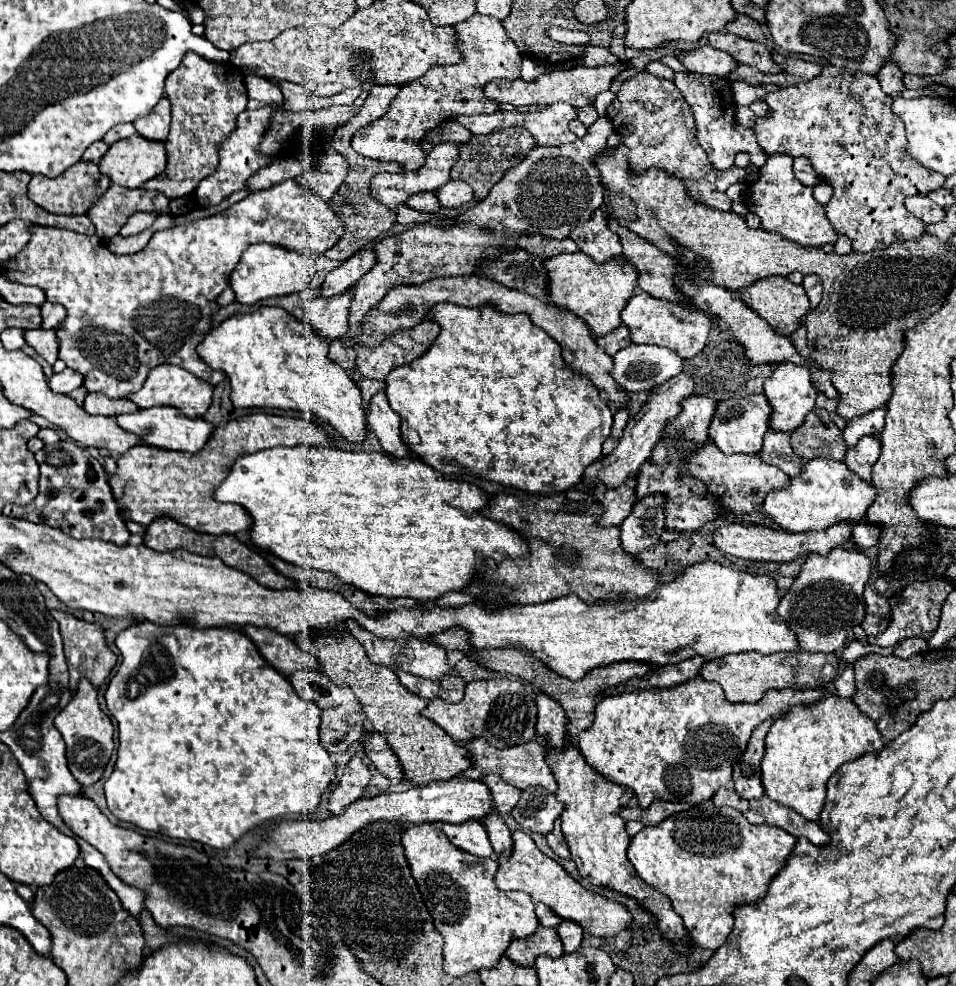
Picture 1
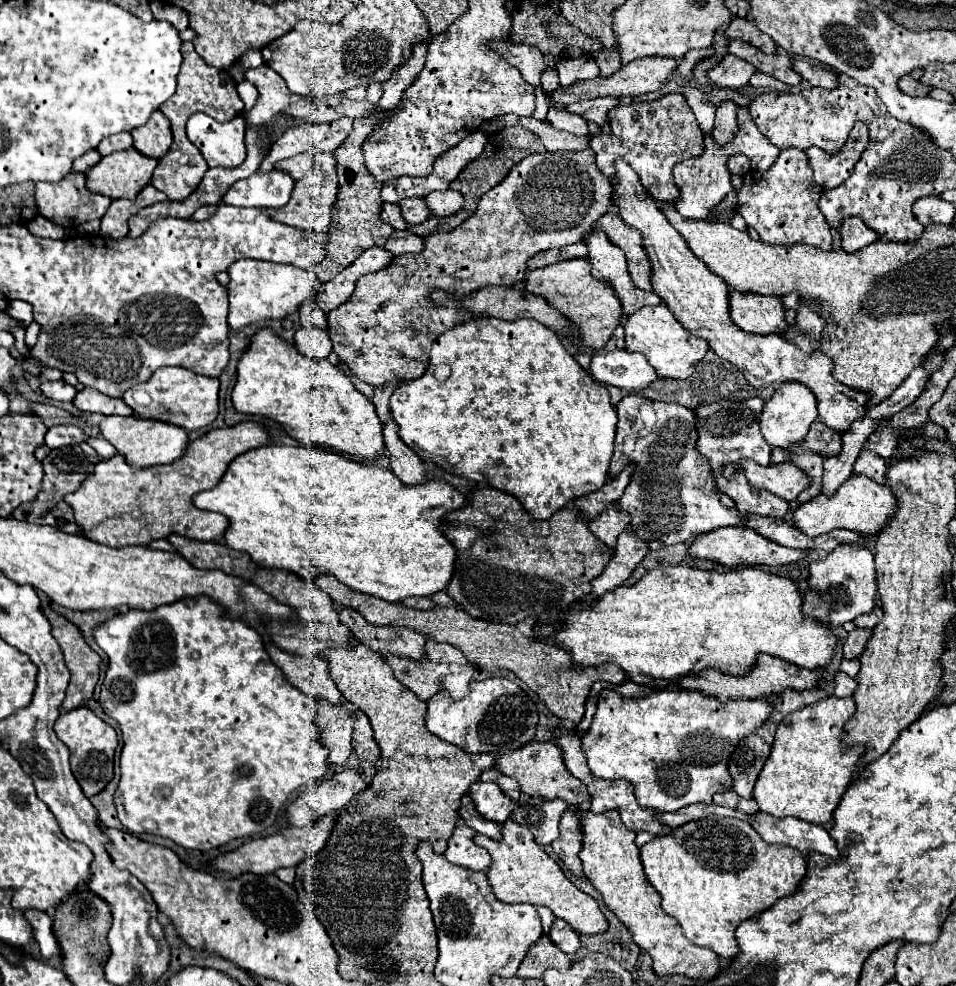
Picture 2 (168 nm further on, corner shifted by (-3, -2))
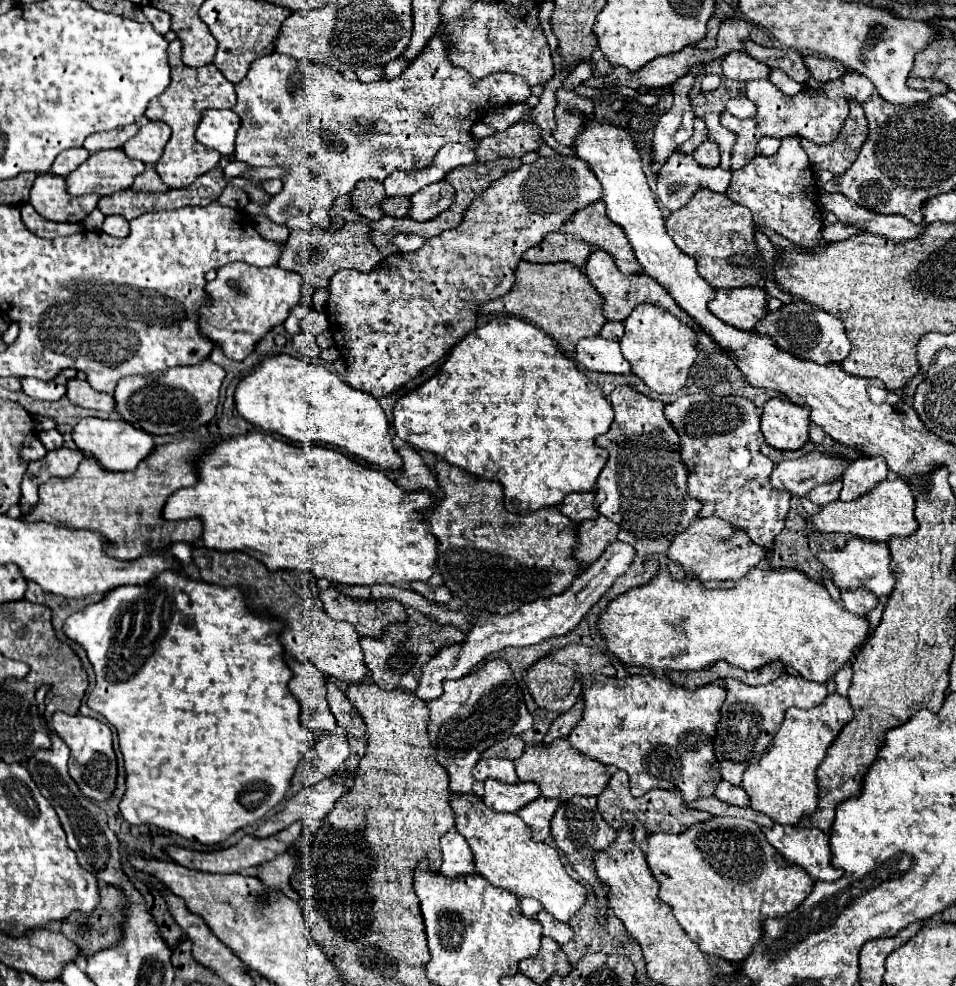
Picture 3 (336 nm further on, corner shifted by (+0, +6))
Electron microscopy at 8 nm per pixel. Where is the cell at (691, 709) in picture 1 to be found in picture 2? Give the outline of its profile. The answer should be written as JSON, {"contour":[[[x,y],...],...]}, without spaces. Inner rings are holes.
{"contour":[[[603,690],[599,694],[599,700],[597,700],[597,712],[593,716],[593,722],[591,722],[591,728],[581,736],[581,746],[583,746],[583,752],[587,756],[587,764],[591,768],[591,772],[597,776],[597,778],[625,778],[633,784],[635,788],[635,798],[637,802],[643,806],[643,808],[655,808],[657,812],[677,812],[679,808],[685,808],[689,804],[711,804],[711,798],[713,794],[717,792],[727,792],[733,784],[731,780],[731,774],[727,770],[727,760],[731,758],[731,752],[735,750],[735,744],[739,742],[739,738],[751,734],[755,728],[759,728],[759,724],[763,724],[763,720],[771,714],[771,704],[765,702],[765,700],[729,700],[725,704],[721,704],[719,700],[711,700],[711,696],[703,696],[701,692],[683,692],[683,690],[657,690],[657,692],[651,692],[647,696],[633,696],[633,698],[627,698],[627,696],[621,696],[619,692],[615,690]]]}

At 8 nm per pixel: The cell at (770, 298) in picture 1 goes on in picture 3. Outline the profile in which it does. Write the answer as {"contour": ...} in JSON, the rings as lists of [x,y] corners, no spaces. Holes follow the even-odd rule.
{"contour":[[[740,286],[716,290],[716,298],[708,304],[708,308],[714,316],[738,330],[754,330],[768,312],[766,304],[764,288]]]}

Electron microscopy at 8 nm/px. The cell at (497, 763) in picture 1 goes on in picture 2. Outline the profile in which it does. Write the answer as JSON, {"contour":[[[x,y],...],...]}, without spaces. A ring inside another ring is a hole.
{"contour":[[[529,742],[527,746],[503,754],[497,760],[497,770],[507,774],[509,778],[513,778],[519,788],[521,794],[525,796],[539,796],[545,800],[555,800],[555,798],[563,798],[569,806],[577,806],[583,802],[589,802],[591,796],[585,788],[585,784],[581,780],[577,780],[563,764],[563,752],[557,744],[553,742]]]}

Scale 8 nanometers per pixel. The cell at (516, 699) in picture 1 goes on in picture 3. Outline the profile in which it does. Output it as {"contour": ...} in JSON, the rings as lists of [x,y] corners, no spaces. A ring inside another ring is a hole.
{"contour":[[[492,658],[488,660],[484,666],[480,666],[478,670],[466,674],[460,680],[444,680],[444,694],[440,698],[428,700],[428,708],[430,708],[430,722],[428,722],[428,734],[432,744],[436,746],[436,760],[448,770],[450,776],[450,790],[452,794],[472,794],[472,786],[476,782],[476,778],[472,776],[472,768],[476,766],[476,762],[480,760],[480,750],[486,750],[506,738],[512,736],[520,736],[524,730],[532,728],[534,720],[524,704],[524,696],[522,696],[522,688],[518,686],[510,666],[502,660],[502,658]]]}

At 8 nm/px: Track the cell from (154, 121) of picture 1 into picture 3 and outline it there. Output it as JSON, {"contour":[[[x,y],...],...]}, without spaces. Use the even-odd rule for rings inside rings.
{"contour":[[[146,120],[140,126],[138,134],[132,140],[128,140],[128,144],[124,144],[124,152],[130,158],[154,164],[162,156],[162,150],[168,140],[170,140],[170,128],[164,122]]]}

